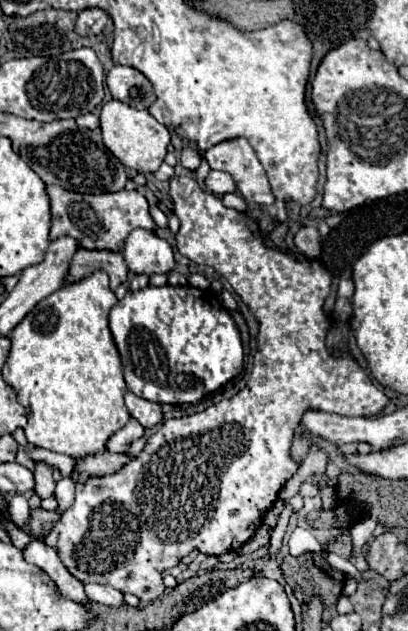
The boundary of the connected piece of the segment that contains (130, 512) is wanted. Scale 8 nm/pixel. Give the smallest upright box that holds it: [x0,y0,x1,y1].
[43,177,389,603]

